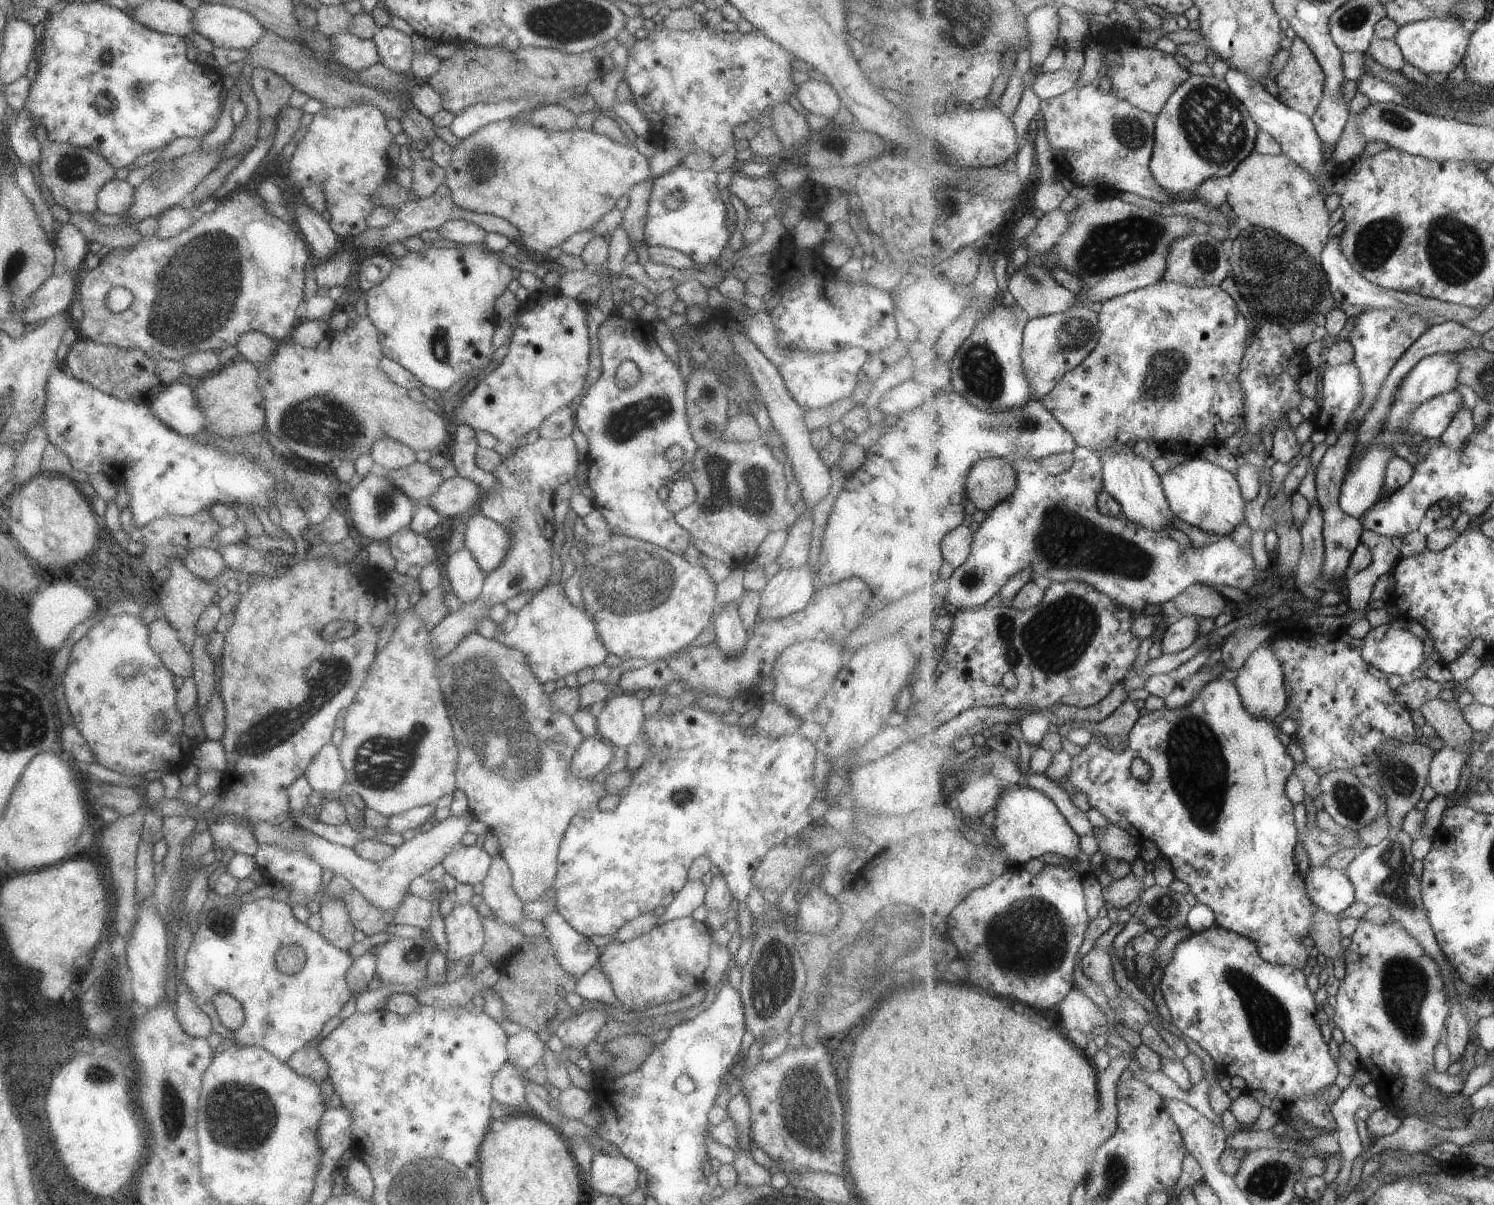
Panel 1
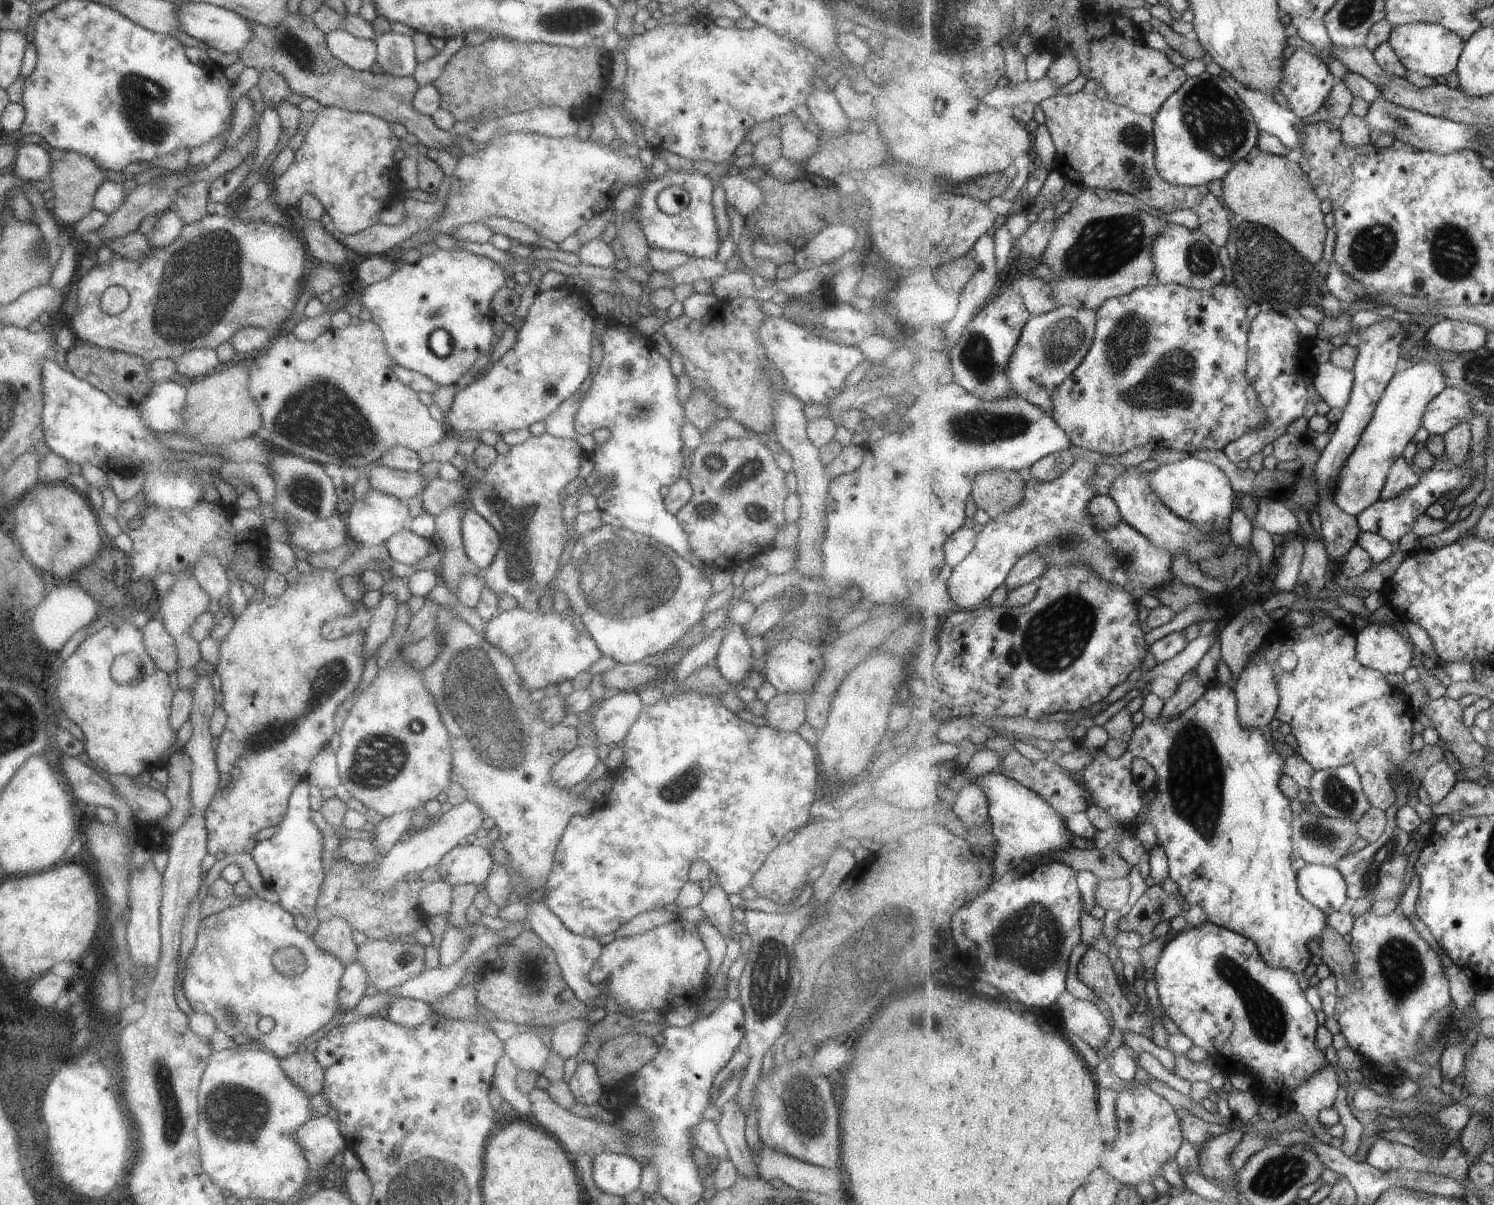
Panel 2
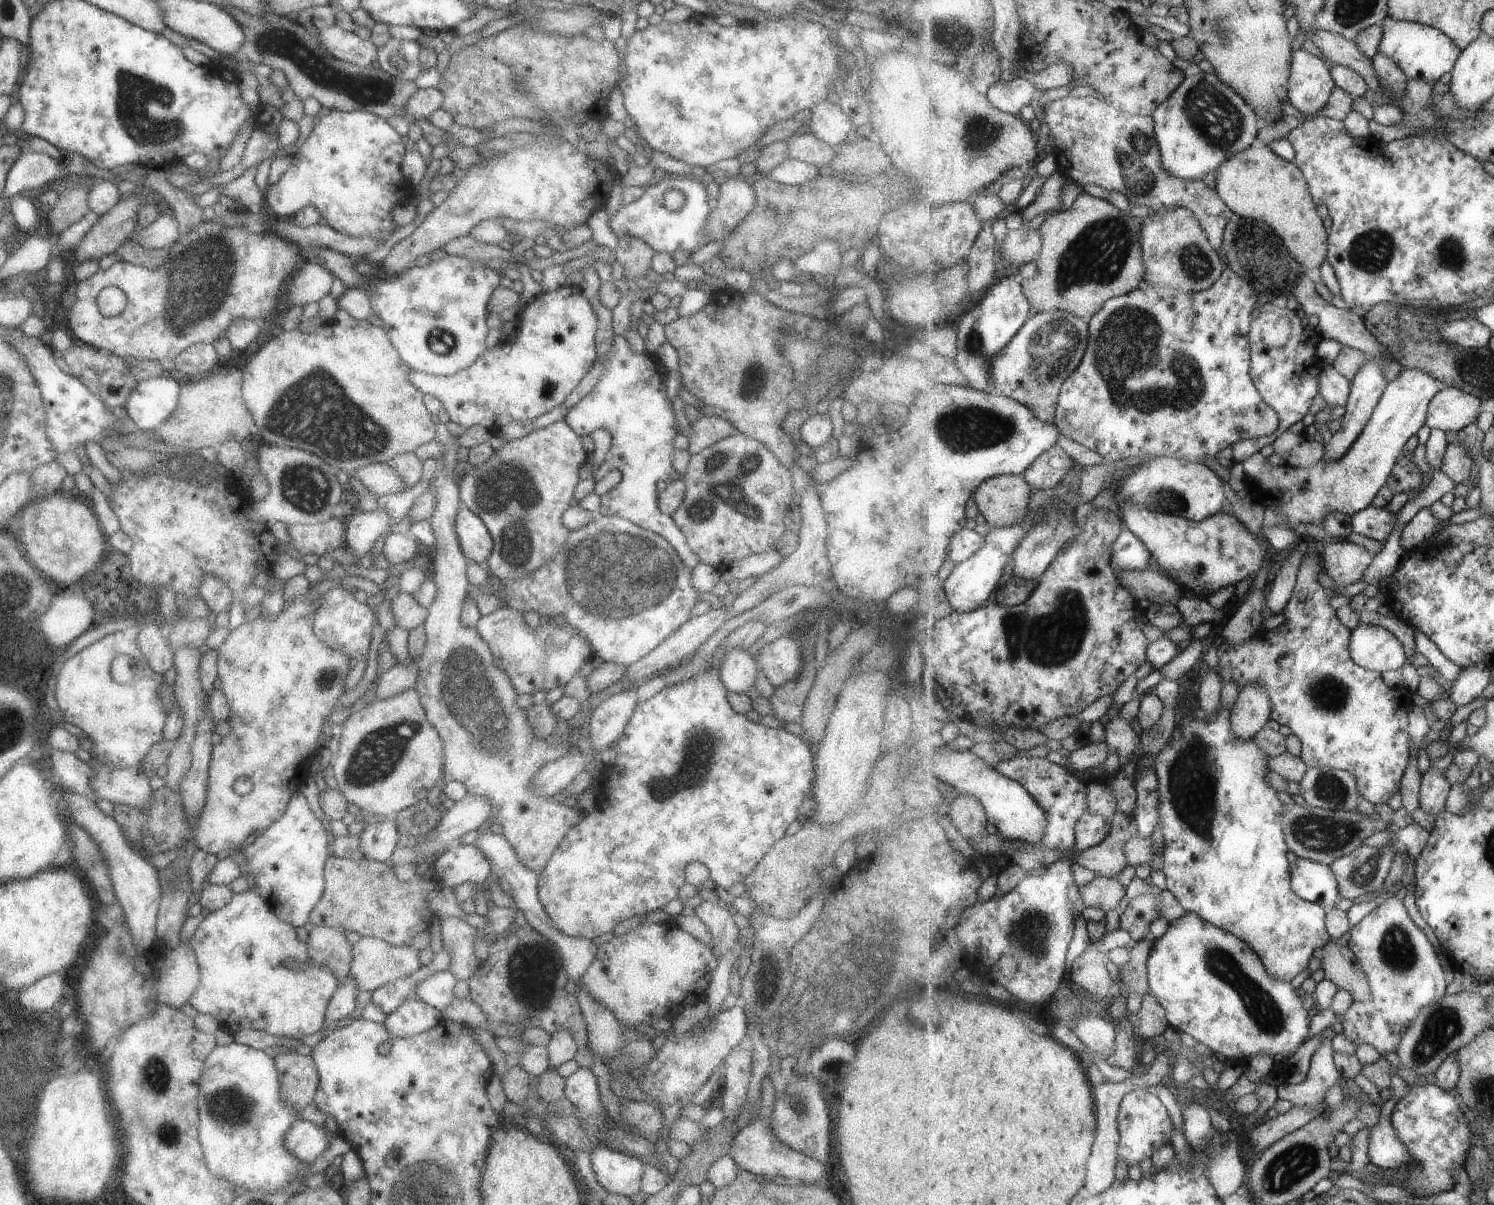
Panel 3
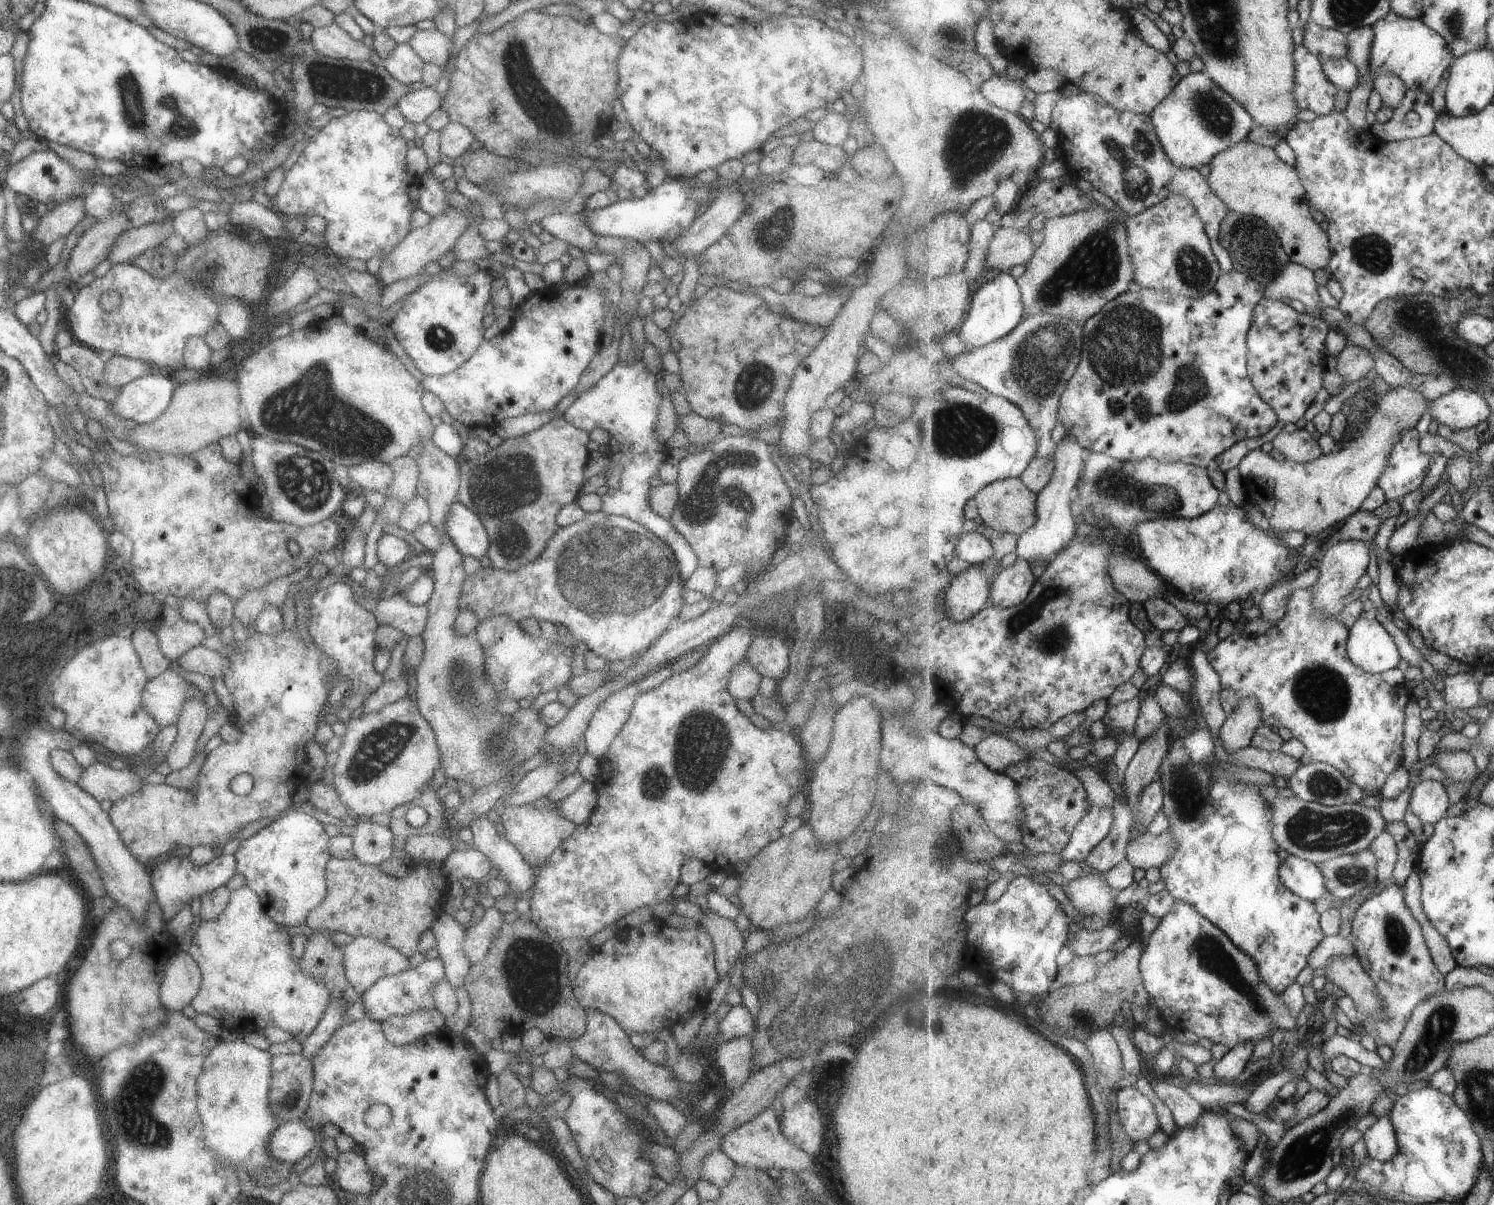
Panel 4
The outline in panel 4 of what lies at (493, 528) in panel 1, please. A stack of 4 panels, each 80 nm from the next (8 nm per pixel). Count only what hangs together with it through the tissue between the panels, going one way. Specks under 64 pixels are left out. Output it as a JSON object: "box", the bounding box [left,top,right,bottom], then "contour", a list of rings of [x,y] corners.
{"box":[443,501,489,559],"contour":[[[456,501],[443,518],[443,530],[461,557],[479,559],[489,548],[489,538],[477,516]]]}

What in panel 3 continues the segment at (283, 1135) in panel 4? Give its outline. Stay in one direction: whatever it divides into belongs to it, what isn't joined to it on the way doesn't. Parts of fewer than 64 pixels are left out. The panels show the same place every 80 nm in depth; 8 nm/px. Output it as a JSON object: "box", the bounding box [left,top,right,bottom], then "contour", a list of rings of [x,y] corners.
{"box":[281,1118,335,1165],"contour":[[[297,1118],[293,1126],[287,1128],[281,1144],[285,1146],[285,1150],[289,1150],[289,1154],[293,1154],[293,1158],[311,1165],[315,1158],[329,1148],[334,1139],[335,1135],[324,1124],[319,1127]]]}

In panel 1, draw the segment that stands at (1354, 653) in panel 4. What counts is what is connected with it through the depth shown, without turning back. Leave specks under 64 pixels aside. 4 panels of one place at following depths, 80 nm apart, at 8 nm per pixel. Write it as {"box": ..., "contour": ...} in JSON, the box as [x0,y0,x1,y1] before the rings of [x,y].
{"box":[1363,624,1431,683],"contour":[[[1393,624],[1372,627],[1363,640],[1364,660],[1384,674],[1400,676],[1404,683],[1413,681],[1411,674],[1421,668],[1421,664],[1431,662],[1430,656],[1425,659],[1423,636],[1417,637],[1411,631],[1397,628]]]}

